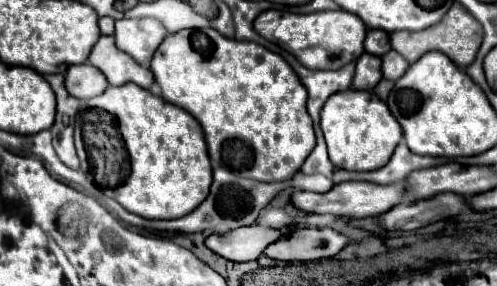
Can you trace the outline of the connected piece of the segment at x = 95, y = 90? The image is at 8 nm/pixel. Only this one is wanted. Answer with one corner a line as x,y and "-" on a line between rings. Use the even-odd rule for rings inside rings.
80,63
80,65
72,65
66,71
66,89
70,95
78,97
78,99
90,99
96,97
100,93
104,93
104,89
108,87
108,81
104,79
104,75
90,63

